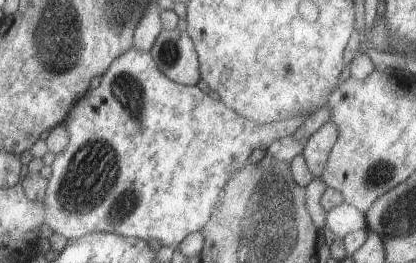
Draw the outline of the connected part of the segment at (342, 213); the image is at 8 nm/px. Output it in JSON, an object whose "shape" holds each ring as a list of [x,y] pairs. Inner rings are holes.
{"shape":[[[343,202],[326,212],[325,229],[329,237],[345,237],[349,231],[368,230],[366,214]]]}

